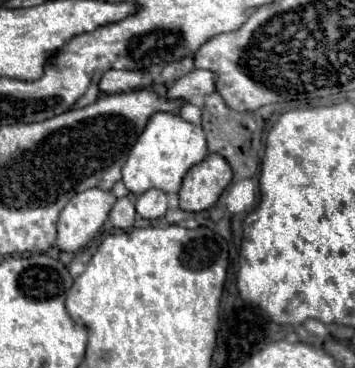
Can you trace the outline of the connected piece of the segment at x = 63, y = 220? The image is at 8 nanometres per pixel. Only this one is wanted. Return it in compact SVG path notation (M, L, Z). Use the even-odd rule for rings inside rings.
M103 189L77 193L59 213L57 247L67 253L77 253L99 233L113 203L115 197Z

